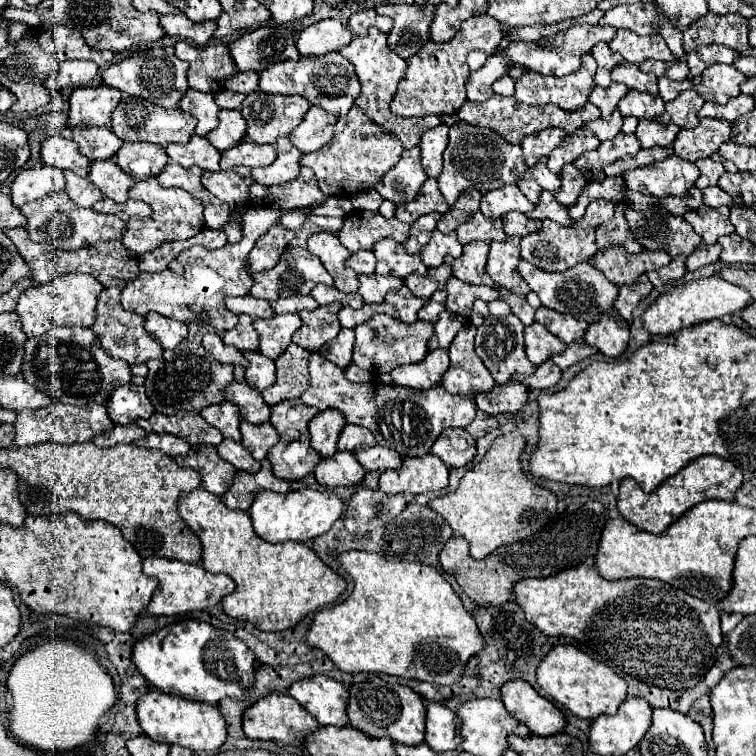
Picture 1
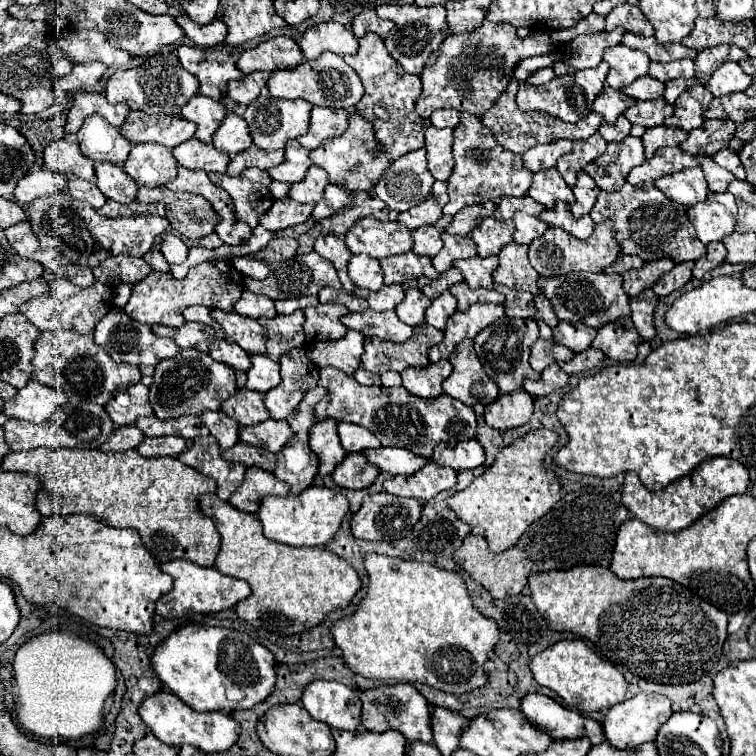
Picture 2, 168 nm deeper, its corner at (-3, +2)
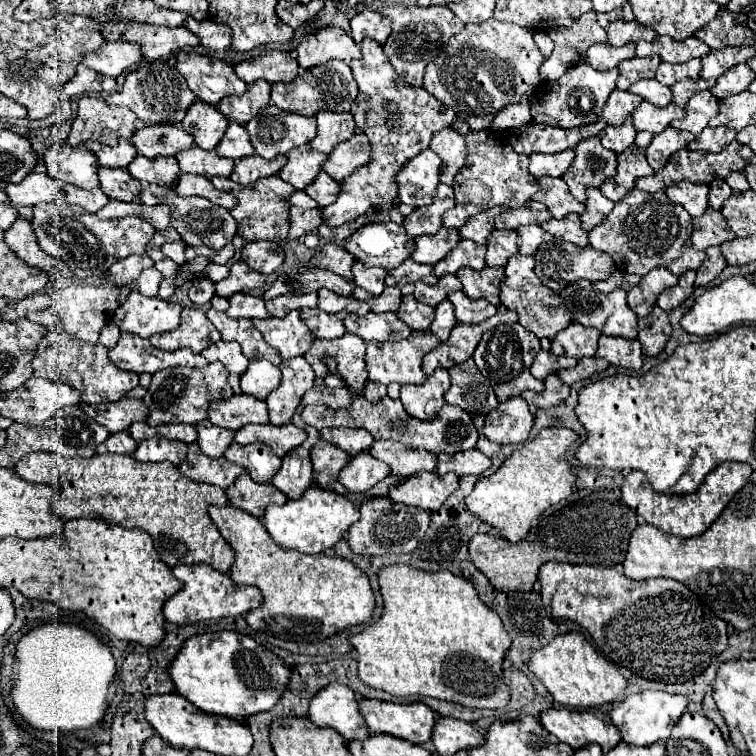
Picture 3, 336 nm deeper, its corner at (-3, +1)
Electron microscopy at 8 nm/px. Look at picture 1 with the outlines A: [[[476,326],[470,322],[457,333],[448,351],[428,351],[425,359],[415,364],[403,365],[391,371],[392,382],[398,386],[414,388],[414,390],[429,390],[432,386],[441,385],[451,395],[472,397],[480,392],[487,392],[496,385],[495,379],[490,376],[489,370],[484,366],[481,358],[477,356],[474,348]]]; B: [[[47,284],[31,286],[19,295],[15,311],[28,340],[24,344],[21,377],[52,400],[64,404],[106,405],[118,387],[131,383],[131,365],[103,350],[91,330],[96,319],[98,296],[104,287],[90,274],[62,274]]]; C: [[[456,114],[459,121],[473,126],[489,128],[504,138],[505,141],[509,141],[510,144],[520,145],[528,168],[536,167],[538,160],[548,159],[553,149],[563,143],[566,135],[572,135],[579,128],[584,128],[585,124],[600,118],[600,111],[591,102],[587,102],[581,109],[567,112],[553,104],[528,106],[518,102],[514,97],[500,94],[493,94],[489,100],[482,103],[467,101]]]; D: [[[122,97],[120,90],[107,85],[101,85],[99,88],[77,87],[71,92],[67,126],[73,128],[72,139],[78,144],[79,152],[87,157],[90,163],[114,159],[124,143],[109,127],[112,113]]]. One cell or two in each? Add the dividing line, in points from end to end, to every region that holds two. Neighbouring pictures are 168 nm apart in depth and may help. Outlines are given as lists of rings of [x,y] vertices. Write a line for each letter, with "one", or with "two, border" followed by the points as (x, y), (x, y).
A: two, border (448, 351), (449, 364), (441, 378), (440, 384)
B: two, border (90, 328), (80, 325), (60, 325), (40, 335), (28, 338)
C: two, border (565, 135), (559, 127), (546, 127), (536, 133), (527, 135), (520, 142), (520, 145)
D: two, border (108, 126), (80, 123), (72, 127)

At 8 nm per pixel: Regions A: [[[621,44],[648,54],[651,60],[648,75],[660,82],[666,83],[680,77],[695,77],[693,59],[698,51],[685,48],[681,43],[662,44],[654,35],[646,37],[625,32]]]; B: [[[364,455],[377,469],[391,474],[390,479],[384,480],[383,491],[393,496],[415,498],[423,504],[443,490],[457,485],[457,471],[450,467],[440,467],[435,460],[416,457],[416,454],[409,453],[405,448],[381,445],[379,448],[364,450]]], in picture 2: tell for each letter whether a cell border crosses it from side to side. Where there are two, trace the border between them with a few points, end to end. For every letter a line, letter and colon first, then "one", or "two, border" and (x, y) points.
A: two, border (692, 59), (685, 57), (665, 62), (651, 61)
B: two, border (427, 459), (423, 465), (412, 473), (391, 475)

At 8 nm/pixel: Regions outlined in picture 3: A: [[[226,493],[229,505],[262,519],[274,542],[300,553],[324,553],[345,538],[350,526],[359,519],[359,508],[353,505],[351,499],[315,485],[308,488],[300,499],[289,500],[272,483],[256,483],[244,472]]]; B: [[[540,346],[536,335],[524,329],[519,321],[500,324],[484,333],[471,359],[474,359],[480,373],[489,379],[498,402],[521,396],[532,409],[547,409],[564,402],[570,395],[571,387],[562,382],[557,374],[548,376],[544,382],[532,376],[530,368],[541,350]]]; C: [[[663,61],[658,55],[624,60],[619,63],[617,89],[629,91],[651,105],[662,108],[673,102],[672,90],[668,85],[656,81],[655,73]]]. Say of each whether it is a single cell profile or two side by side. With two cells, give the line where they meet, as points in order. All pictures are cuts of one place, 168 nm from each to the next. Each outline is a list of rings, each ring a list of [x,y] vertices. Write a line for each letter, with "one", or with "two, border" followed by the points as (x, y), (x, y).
A: two, border (288, 500), (279, 505), (271, 503), (265, 509), (262, 518)
B: two, border (543, 382), (543, 389), (539, 392), (527, 389), (521, 395)
C: two, border (654, 78), (639, 79), (628, 90)

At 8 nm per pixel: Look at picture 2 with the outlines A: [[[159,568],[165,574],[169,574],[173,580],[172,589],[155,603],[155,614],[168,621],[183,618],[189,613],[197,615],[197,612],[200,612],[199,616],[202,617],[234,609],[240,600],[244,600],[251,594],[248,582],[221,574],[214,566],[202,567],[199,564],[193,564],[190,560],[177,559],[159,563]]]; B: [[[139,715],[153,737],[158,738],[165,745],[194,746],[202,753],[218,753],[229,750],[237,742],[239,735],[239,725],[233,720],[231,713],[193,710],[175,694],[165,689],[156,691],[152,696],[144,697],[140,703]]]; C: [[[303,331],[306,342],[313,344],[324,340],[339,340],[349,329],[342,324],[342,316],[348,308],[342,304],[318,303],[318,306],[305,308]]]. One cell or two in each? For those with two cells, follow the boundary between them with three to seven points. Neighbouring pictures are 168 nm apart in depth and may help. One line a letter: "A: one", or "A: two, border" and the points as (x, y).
A: one
B: one
C: one

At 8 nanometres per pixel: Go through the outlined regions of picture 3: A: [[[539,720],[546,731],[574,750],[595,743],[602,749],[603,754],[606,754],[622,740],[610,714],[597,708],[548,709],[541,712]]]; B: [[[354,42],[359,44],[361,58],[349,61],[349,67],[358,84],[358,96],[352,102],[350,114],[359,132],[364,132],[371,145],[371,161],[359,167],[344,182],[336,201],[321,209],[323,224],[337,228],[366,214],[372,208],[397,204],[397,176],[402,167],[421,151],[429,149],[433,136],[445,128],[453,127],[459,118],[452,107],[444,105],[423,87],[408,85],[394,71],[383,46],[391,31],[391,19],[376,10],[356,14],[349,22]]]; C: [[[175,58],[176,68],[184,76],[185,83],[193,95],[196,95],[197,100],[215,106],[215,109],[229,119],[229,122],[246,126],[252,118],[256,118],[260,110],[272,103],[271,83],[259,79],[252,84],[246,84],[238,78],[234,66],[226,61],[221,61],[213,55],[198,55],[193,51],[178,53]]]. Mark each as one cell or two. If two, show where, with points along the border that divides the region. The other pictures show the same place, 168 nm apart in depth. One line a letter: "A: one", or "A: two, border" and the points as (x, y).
A: one
B: two, border (359, 44), (369, 37), (383, 45)
C: two, border (248, 84), (242, 94), (229, 94), (214, 105)

